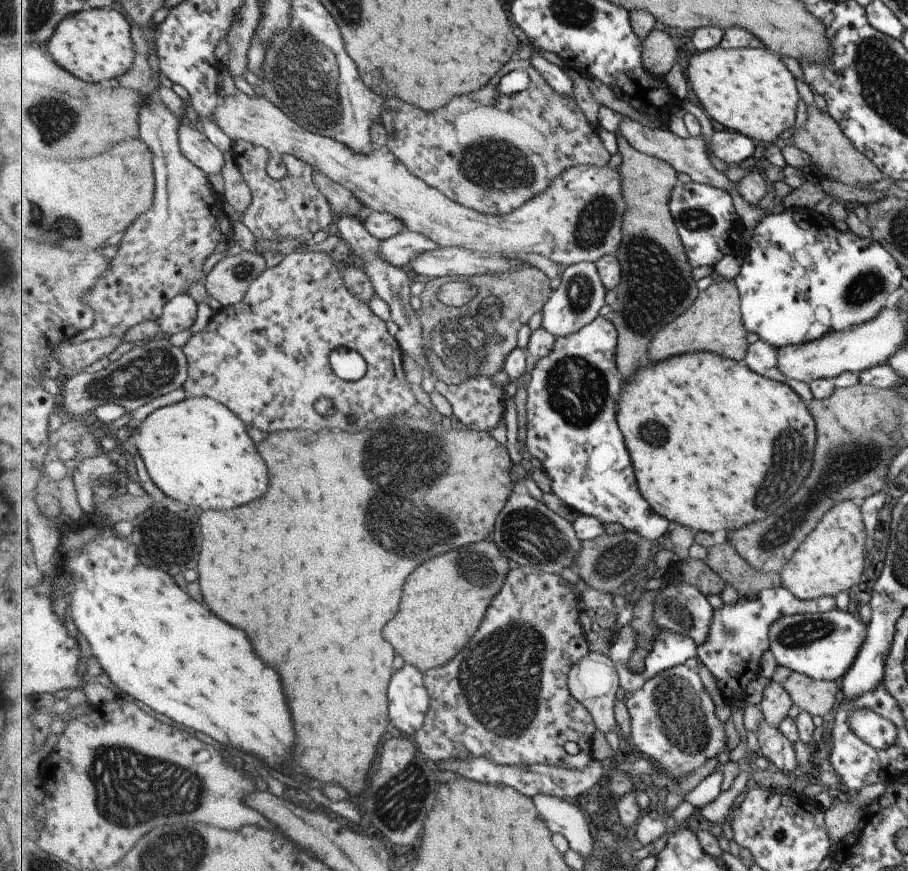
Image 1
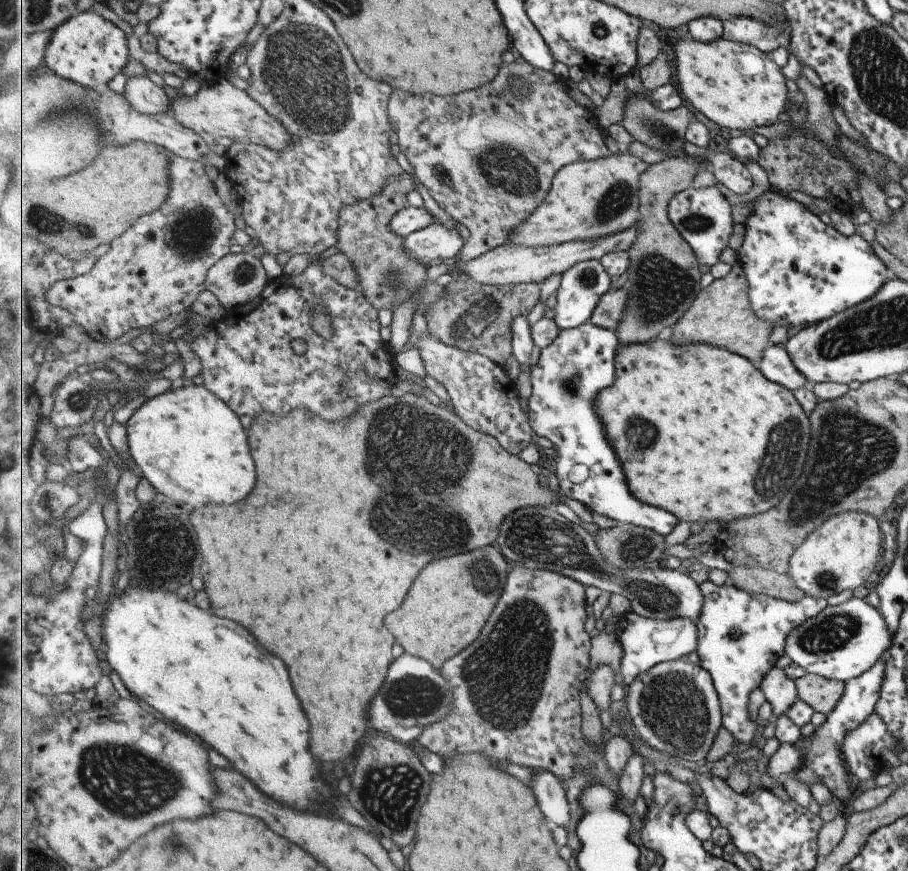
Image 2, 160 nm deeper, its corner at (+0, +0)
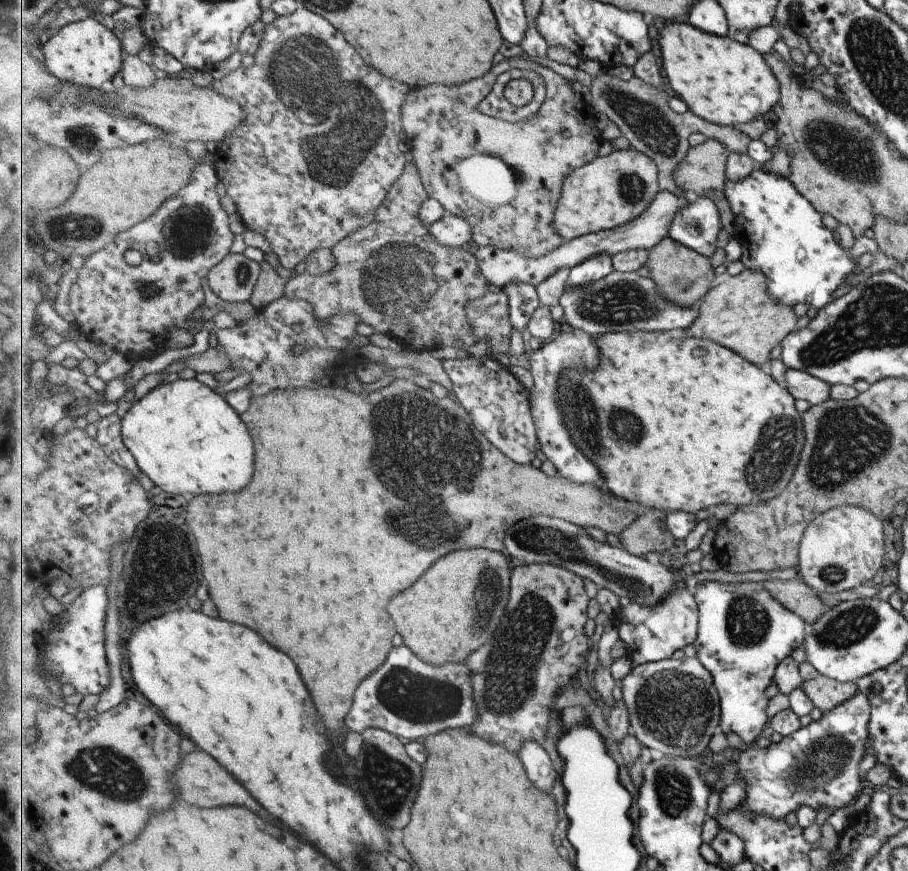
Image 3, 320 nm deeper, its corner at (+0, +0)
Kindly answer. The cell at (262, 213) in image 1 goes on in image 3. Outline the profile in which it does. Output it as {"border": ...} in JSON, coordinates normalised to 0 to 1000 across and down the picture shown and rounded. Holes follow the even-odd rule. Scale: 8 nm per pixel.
{"border":[[[329,7],[319,17],[306,17],[291,32],[290,46],[285,49],[280,62],[280,75],[252,85],[243,92],[237,91],[231,100],[241,106],[241,109],[261,117],[270,126],[268,146],[261,147],[254,156],[250,156],[243,168],[236,171],[235,186],[239,191],[241,204],[246,207],[249,223],[256,226],[260,237],[260,245],[269,256],[271,263],[289,270],[296,278],[297,285],[306,295],[308,303],[323,312],[323,308],[335,301],[341,289],[352,285],[366,286],[382,272],[411,258],[416,250],[416,239],[425,231],[434,211],[443,203],[448,184],[442,175],[442,152],[445,149],[443,141],[444,121],[447,119],[448,108],[453,101],[444,94],[431,92],[398,67],[398,62],[380,46],[380,41],[362,25],[356,17]]]}

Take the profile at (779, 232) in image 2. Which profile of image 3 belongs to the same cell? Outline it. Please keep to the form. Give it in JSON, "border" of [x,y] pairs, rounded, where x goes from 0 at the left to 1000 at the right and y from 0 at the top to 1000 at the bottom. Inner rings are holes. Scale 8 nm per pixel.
{"border":[[[831,194],[822,206],[809,209],[800,208],[800,224],[806,237],[809,255],[808,272],[817,282],[822,309],[838,310],[845,319],[847,338],[865,351],[876,351],[879,348],[890,349],[898,356],[913,350],[931,333],[928,324],[941,313],[944,296],[935,294],[935,287],[925,284],[917,266],[906,262],[904,248],[895,241],[895,235],[880,222],[873,210],[843,194]]]}

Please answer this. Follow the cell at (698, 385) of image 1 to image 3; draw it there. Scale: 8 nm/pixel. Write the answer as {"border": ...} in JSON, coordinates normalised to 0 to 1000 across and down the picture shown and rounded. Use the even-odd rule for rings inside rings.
{"border":[[[697,380],[669,383],[653,387],[661,402],[661,414],[656,424],[644,419],[633,419],[622,424],[615,434],[616,464],[621,478],[622,489],[627,493],[634,511],[651,526],[662,542],[666,544],[665,558],[682,572],[704,577],[710,587],[716,584],[754,587],[783,586],[792,579],[814,579],[828,582],[848,576],[866,560],[870,549],[874,546],[873,537],[878,537],[882,521],[882,491],[880,478],[873,468],[873,455],[854,434],[840,427],[836,419],[818,411],[816,406],[783,389],[763,387],[743,380]]]}

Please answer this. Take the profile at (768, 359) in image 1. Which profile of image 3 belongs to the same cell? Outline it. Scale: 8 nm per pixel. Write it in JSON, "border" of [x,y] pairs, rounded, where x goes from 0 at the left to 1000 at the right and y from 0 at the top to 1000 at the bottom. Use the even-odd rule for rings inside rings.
{"border":[[[865,423],[863,437],[860,441],[878,459],[885,459],[891,465],[904,464],[912,458],[913,442],[891,429]]]}

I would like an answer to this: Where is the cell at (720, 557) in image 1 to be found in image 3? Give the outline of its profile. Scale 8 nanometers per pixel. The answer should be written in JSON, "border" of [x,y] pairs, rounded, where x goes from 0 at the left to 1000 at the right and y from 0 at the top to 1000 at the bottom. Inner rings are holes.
{"border":[[[843,666],[840,673],[866,700],[873,701],[887,715],[898,714],[911,697],[904,683],[880,666]]]}

